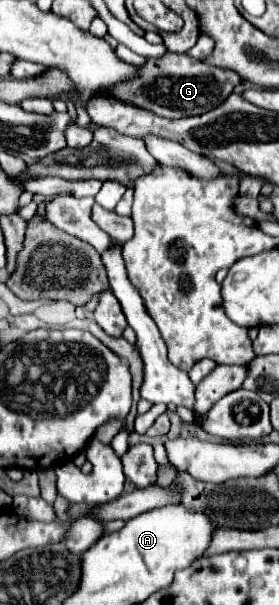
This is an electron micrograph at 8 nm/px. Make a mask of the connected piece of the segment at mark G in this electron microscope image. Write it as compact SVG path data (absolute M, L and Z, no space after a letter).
M167 52L161 58L149 58L147 64L141 66L141 78L135 78L133 82L123 82L109 92L125 102L133 102L135 106L151 110L163 118L175 120L205 114L217 108L233 92L237 82L241 82L241 76L233 70L209 66L185 54Z

